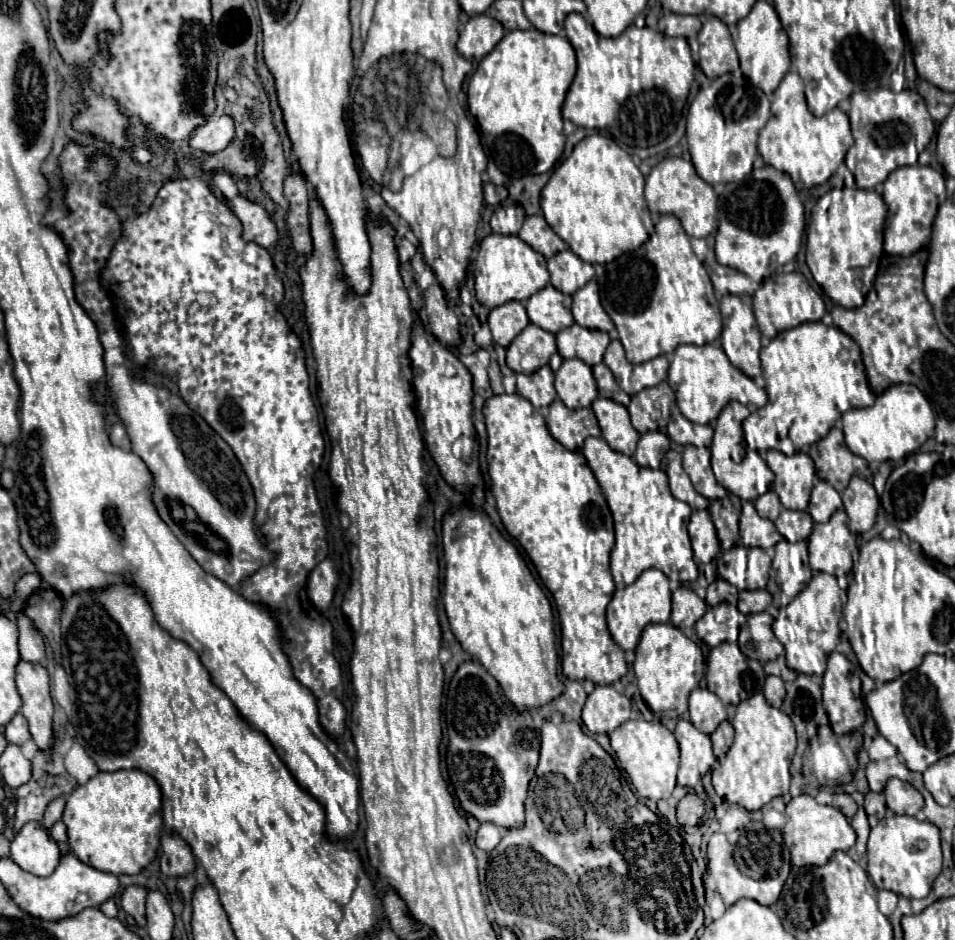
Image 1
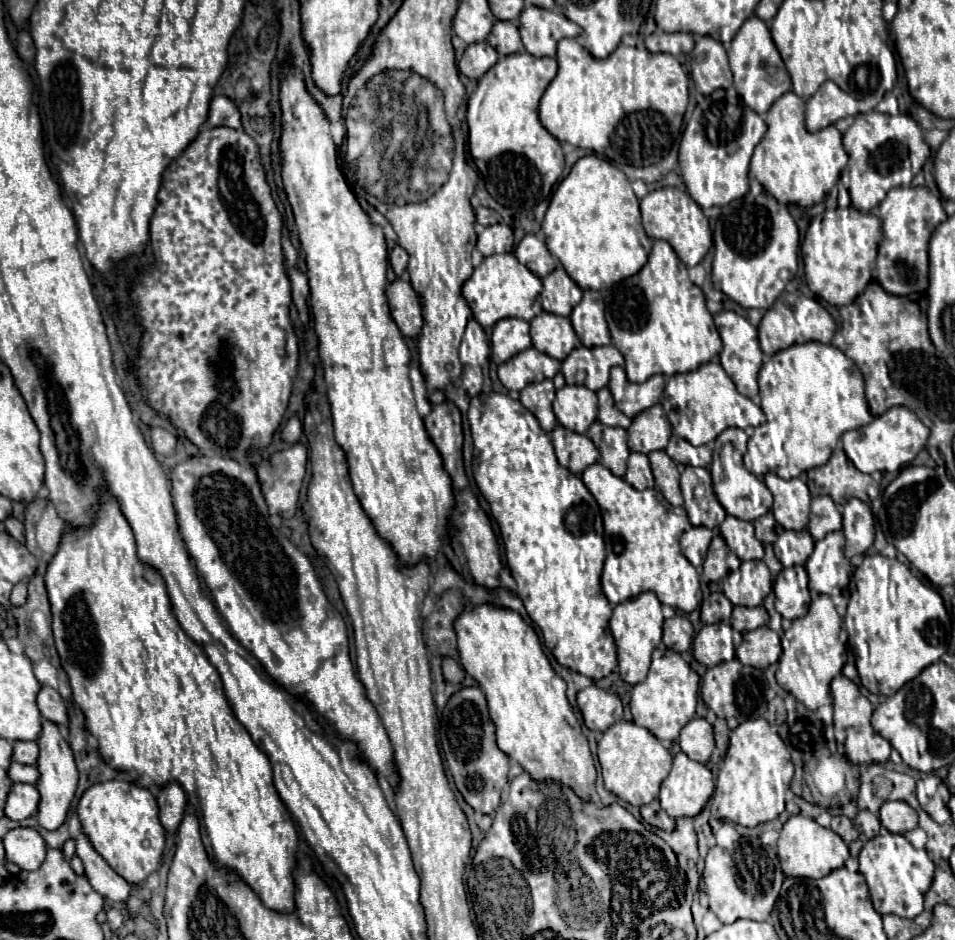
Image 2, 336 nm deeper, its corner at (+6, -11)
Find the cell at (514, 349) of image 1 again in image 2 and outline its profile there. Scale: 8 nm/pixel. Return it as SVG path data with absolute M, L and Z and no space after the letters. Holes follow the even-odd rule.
M528 348L508 362L498 366L498 378L508 390L522 390L532 382L542 382L546 378L554 378L560 372L560 360L550 358L548 354L538 352L536 348Z

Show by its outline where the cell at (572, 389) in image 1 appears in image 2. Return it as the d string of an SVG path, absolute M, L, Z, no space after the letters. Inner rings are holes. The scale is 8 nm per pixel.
M578 384L560 388L554 400L554 414L564 428L584 434L598 414L596 392Z

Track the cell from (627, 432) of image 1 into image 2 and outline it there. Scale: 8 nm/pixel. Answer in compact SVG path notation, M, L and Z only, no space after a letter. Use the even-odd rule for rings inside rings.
M594 422L586 434L600 452L600 458L602 458L600 464L606 466L612 474L624 476L626 460L630 454L626 444L626 430Z

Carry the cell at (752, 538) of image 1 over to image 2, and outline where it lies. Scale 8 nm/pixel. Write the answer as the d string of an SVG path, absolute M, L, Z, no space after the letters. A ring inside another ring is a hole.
M726 516L726 520L720 524L720 534L740 560L760 560L764 556L764 546L754 536L754 526L750 522Z

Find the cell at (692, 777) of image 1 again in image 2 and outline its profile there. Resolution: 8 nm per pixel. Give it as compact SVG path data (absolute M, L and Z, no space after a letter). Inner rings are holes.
M684 752L674 756L672 770L660 786L660 806L670 818L694 818L714 792L714 778L706 764L690 760Z

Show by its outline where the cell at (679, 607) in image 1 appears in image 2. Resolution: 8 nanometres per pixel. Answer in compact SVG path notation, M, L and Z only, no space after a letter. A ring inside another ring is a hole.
M674 616L664 622L664 636L662 642L666 648L674 652L686 652L692 644L694 628L686 616Z

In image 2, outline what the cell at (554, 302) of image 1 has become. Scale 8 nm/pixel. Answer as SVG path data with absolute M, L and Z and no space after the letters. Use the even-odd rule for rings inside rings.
M542 312L530 322L530 336L534 348L556 360L564 360L574 348L582 346L570 320L550 312Z

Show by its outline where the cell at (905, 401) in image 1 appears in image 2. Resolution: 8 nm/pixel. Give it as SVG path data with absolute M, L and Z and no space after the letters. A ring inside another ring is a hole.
M894 406L882 416L876 416L868 426L846 432L842 436L842 444L844 444L846 456L852 460L852 464L860 472L864 474L872 474L876 470L896 472L916 458L916 454L926 446L928 436L930 436L930 430L920 422L920 418L912 410L904 406Z

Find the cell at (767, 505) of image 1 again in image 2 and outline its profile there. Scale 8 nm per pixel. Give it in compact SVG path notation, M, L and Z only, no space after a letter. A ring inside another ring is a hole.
M768 512L766 516L762 516L762 518L758 518L756 522L754 522L754 528L756 528L756 536L758 536L758 540L762 540L764 544L772 544L772 542L776 542L776 532L778 532L778 522L774 520L774 516Z

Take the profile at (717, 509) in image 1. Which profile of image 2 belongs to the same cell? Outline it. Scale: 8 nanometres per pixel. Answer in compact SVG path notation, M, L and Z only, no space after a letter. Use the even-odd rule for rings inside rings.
M720 534L712 538L706 560L702 564L702 580L704 582L720 582L729 572L737 570L741 565L738 557L728 548Z

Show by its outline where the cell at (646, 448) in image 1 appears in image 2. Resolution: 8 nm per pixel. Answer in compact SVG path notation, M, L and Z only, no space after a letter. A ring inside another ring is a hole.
M632 452L628 458L628 470L624 480L634 486L636 490L646 490L646 488L654 488L654 476L650 470L650 462L646 454L640 452Z

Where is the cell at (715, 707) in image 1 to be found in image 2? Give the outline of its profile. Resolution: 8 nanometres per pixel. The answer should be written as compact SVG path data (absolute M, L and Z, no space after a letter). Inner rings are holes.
M694 718L690 720L678 738L678 744L682 748L682 752L686 756L690 756L690 760L706 764L712 756L714 750L714 734L712 734L712 726L704 720L704 718Z

